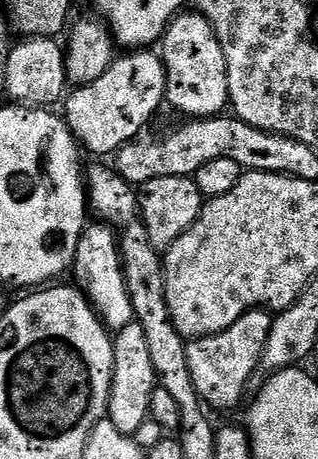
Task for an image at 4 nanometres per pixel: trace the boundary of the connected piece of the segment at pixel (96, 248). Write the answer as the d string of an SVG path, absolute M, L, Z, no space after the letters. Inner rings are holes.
M94 223L83 231L74 256L73 273L77 288L90 300L95 313L102 318L102 324L107 330L117 331L135 321L132 299L128 299L128 287L122 274L122 254L118 251L118 238L115 230L109 225Z

